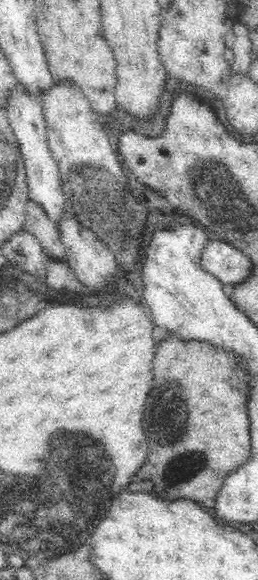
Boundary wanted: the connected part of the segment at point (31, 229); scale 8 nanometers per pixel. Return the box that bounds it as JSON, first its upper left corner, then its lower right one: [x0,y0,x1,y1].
[23,201,66,263]

